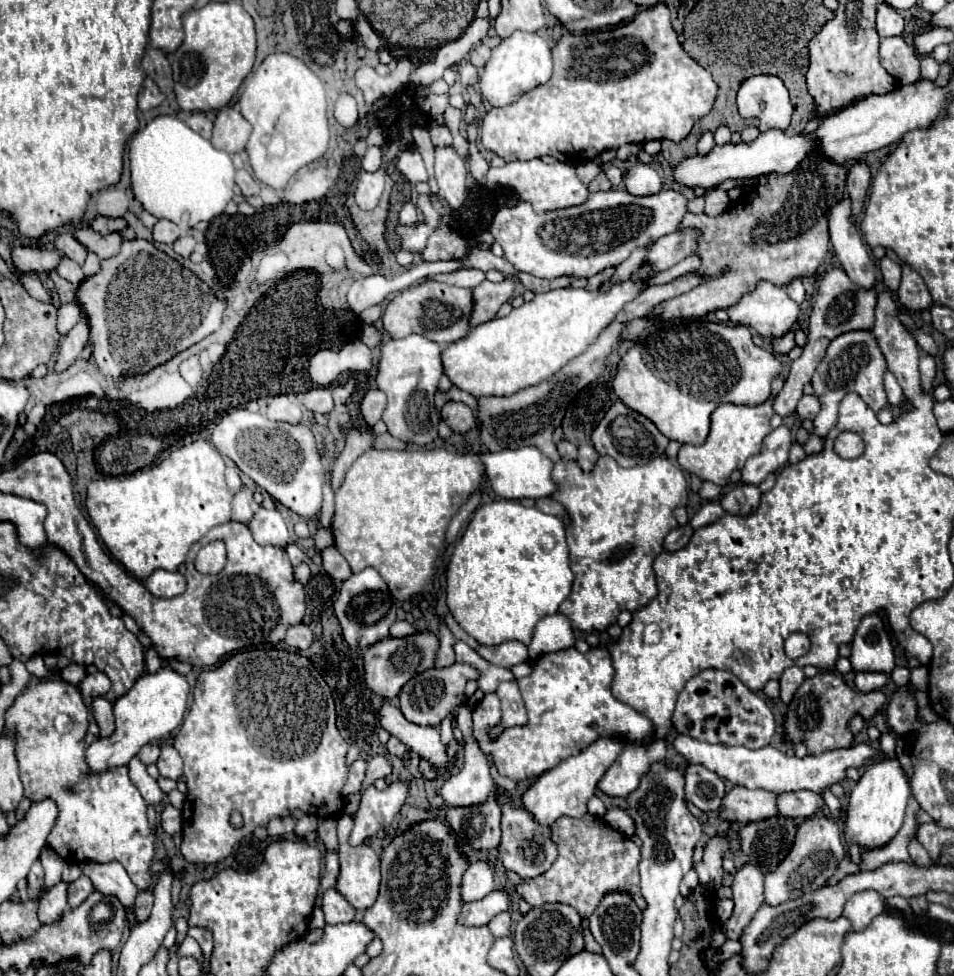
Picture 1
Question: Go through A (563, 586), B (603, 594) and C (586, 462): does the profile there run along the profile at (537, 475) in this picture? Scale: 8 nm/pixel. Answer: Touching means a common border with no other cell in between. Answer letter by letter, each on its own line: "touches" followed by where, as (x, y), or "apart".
A: touches (507, 498)
B: touches (553, 480)
C: apart

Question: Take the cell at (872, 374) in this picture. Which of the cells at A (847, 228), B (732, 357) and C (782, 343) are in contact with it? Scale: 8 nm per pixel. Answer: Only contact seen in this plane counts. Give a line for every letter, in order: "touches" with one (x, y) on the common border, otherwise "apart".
A: apart
B: apart
C: apart

